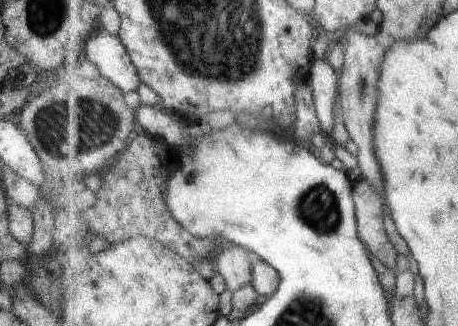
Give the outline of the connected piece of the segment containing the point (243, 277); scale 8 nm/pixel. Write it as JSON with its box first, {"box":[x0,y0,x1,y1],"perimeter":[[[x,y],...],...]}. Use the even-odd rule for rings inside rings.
{"box":[218,244,253,293],"perimeter":[[[227,244],[218,256],[218,271],[225,277],[228,290],[232,293],[253,282],[251,260],[248,250],[235,244]]]}

